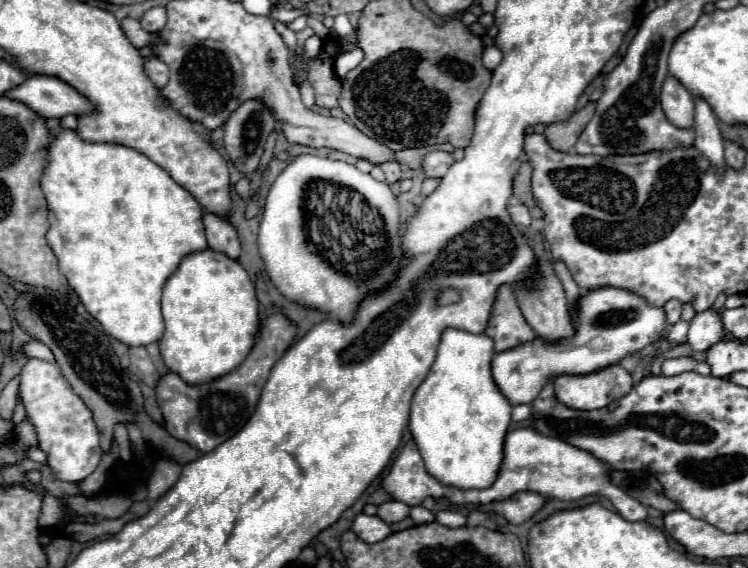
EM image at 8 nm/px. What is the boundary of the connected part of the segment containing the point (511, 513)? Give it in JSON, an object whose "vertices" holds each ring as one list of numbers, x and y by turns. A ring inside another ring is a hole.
{"vertices":[[519,492,517,496,511,496,509,500,503,502,493,502,487,506,479,506,481,510,489,510,495,514,505,516,511,524,523,524,529,518,533,518,543,506,545,506,545,498,533,492]]}

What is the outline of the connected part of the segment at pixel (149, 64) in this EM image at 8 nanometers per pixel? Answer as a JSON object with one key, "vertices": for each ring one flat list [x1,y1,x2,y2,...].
{"vertices":[[145,58,143,68,145,68,145,74,149,76,149,80,157,88,163,88,167,84,167,80,169,80,169,68,167,68,165,62,161,62,157,58]]}

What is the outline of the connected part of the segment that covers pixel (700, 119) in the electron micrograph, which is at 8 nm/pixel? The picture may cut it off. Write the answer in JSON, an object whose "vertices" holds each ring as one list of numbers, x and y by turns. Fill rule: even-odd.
{"vertices":[[695,98,695,148,705,152,705,156,711,160,711,164,723,172,725,158,723,158,723,136,717,126,717,116,711,110,711,106,703,98]]}

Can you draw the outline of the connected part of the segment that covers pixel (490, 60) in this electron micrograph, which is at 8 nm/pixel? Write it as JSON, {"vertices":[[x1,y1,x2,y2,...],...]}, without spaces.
{"vertices":[[495,44,487,46,485,52,483,52,483,64,485,64,485,68,489,68,489,70,495,70,495,68,499,66,501,58,503,58,503,52,501,52]]}

